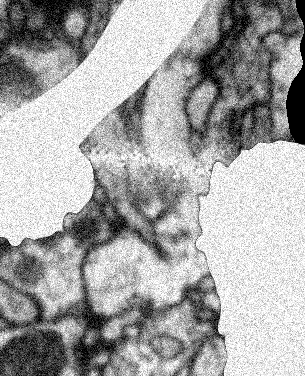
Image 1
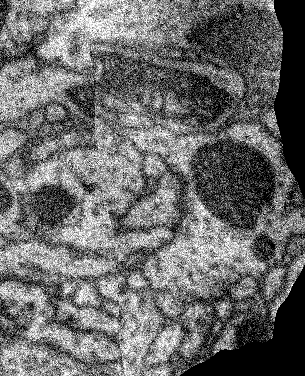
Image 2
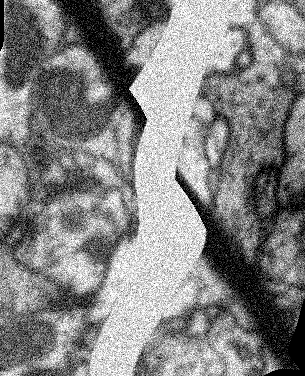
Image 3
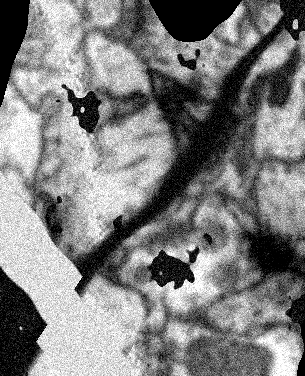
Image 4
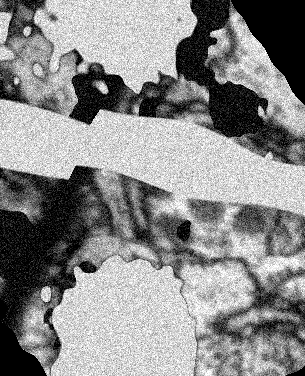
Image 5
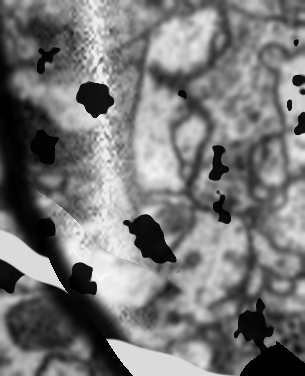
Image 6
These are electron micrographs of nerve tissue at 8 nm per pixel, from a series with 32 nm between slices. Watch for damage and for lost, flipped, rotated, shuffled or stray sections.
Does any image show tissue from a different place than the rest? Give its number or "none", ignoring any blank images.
2

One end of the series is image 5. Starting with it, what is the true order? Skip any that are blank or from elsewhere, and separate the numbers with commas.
5, 1, 6, 4, 3

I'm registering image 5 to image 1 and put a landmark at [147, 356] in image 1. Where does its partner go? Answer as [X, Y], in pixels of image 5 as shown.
[250, 359]

